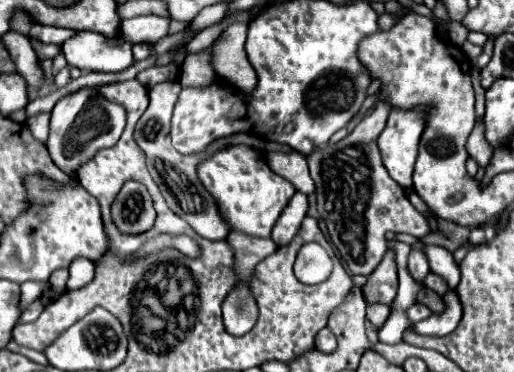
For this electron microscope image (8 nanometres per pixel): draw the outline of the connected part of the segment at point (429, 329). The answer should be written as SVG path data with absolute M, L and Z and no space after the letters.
M450 291L446 297L444 297L444 303L446 303L446 309L444 313L440 315L432 315L428 319L424 319L422 323L414 323L412 329L418 333L418 335L432 335L432 337L444 337L448 333L452 333L460 319L462 319L462 303L456 295L456 291Z

